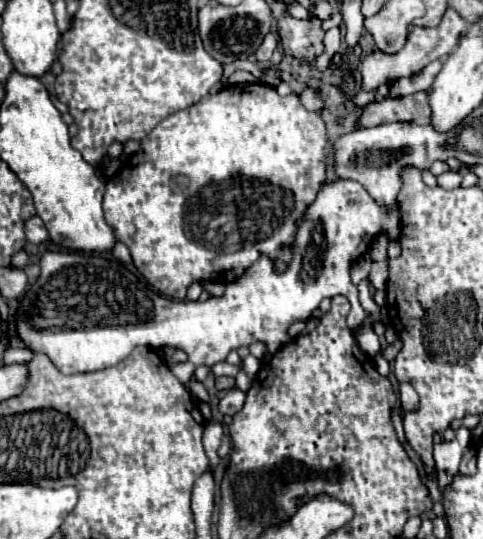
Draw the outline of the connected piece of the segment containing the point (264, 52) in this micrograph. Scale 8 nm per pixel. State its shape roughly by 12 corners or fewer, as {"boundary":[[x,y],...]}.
{"boundary":[[274,32],[266,34],[256,50],[258,62],[270,60],[278,46]]}

